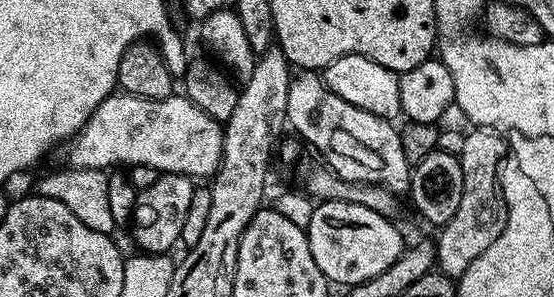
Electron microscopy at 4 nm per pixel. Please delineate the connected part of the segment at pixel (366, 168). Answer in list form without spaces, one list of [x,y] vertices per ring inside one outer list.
[[[301,72],[290,81],[285,120],[288,129],[294,130],[302,143],[310,142],[325,157],[324,165],[343,180],[360,182],[362,186],[382,186],[398,196],[408,191],[411,163],[403,156],[398,127],[388,118],[363,112],[363,108],[339,100],[335,92],[325,87],[320,73]]]

